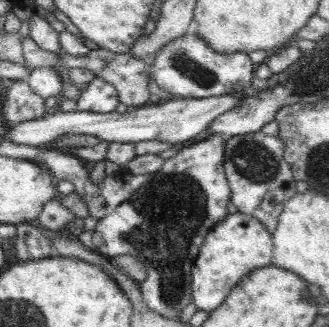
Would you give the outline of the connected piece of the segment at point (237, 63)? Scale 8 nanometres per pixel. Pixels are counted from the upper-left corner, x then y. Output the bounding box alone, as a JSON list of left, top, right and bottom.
[146,31,255,98]

